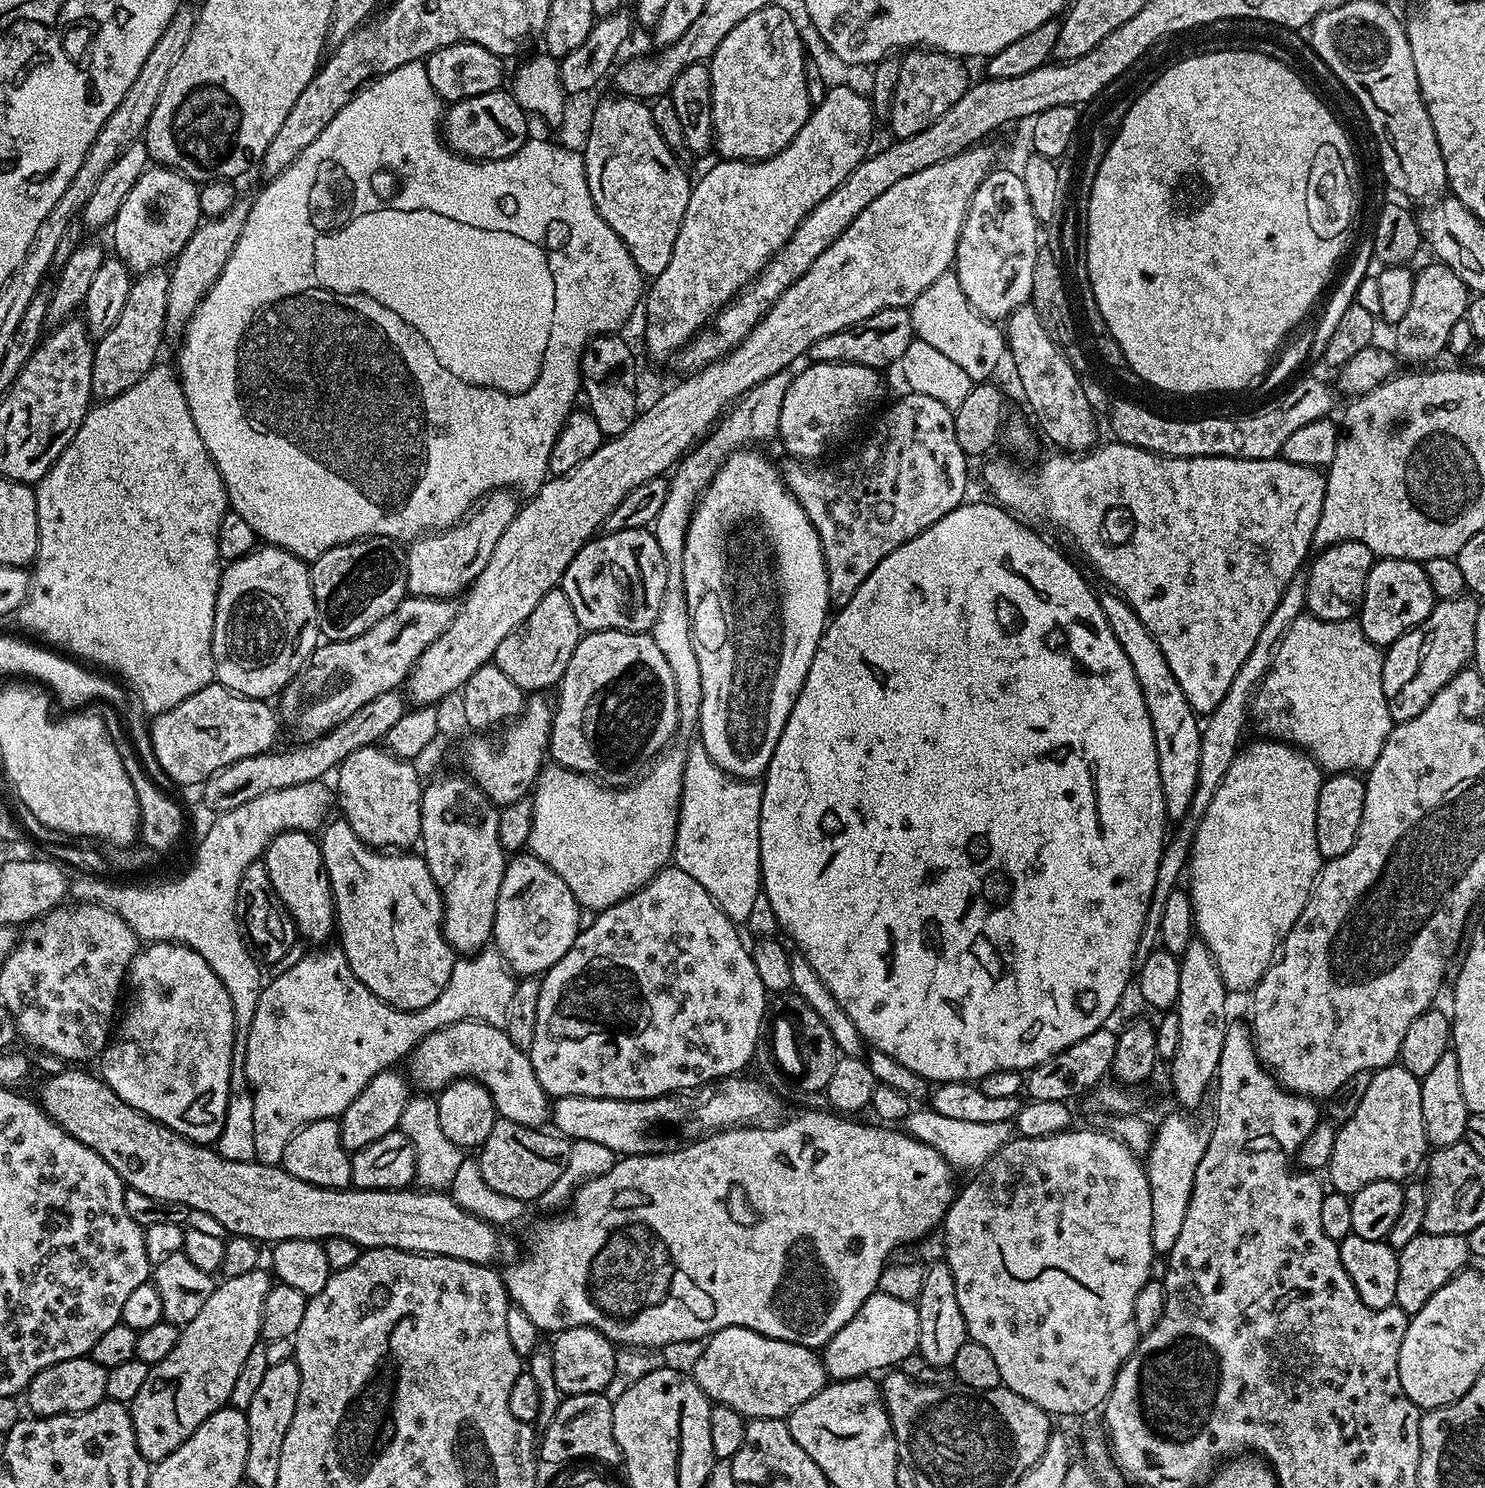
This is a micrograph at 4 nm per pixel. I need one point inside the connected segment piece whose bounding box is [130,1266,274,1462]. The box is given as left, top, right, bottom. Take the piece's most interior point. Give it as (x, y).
(196, 1379)

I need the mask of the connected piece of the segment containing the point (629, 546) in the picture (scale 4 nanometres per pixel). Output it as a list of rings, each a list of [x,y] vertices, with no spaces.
[[[648,528],[634,530],[618,530],[604,532],[588,541],[574,554],[570,566],[566,566],[562,587],[566,598],[570,598],[570,606],[574,606],[574,614],[578,618],[581,629],[604,632],[613,628],[619,632],[651,633],[662,607],[666,589],[667,566],[663,560],[653,533]]]

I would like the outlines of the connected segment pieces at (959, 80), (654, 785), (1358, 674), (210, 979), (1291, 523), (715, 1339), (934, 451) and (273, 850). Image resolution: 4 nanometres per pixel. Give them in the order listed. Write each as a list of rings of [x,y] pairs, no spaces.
[[[917,49],[903,53],[901,59],[901,74],[898,77],[897,88],[894,90],[892,102],[893,137],[896,140],[905,140],[938,122],[958,98],[968,89],[970,77],[957,57],[935,50]]]
[[[669,747],[652,761],[650,767],[635,782],[627,786],[609,786],[552,762],[540,769],[530,793],[534,818],[530,826],[527,851],[537,856],[574,894],[581,909],[602,912],[622,902],[644,887],[657,872],[669,867],[678,830],[678,814],[684,777],[683,747]]]
[[[1311,614],[1300,616],[1290,630],[1286,630],[1276,652],[1275,664],[1256,689],[1251,703],[1251,719],[1256,719],[1265,737],[1307,752],[1325,773],[1363,773],[1374,766],[1394,727],[1382,690],[1383,665],[1384,652],[1366,638],[1359,619],[1319,620]]]
[[[149,943],[132,959],[126,973],[126,988],[132,991],[132,1005],[125,1012],[123,1009],[114,1039],[98,1057],[100,1079],[134,1110],[196,1144],[215,1145],[226,1122],[234,1046],[234,1006],[230,1006],[226,986],[206,966],[202,954],[181,944]]]
[[[1101,443],[1083,454],[1056,454],[1060,456],[1050,457],[1041,466],[1040,473],[1031,472],[1028,468],[1019,468],[1008,460],[989,459],[989,464],[984,468],[984,484],[992,495],[989,497],[1017,517],[1027,518],[1029,521],[1036,520],[1040,516],[1041,508],[1045,518],[1054,527],[1065,528],[1068,531],[1068,536],[1076,543],[1077,550],[1096,567],[1097,574],[1108,583],[1105,585],[1124,597],[1124,601],[1134,609],[1138,618],[1142,618],[1142,626],[1150,630],[1154,642],[1162,646],[1162,654],[1166,654],[1170,671],[1174,678],[1178,678],[1182,694],[1186,694],[1186,702],[1190,702],[1197,714],[1212,713],[1226,698],[1226,692],[1230,690],[1230,684],[1238,674],[1239,667],[1254,648],[1258,634],[1262,634],[1262,626],[1266,626],[1270,614],[1274,614],[1274,606],[1278,606],[1290,578],[1294,578],[1294,574],[1305,567],[1309,559],[1308,552],[1313,551],[1314,530],[1320,521],[1322,502],[1326,494],[1325,473],[1318,468],[1286,462],[1283,458],[1239,460],[1225,456],[1159,456],[1129,444],[1111,443]]]
[[[723,1328],[707,1337],[704,1346],[696,1365],[690,1368],[697,1386],[719,1403],[739,1408],[752,1418],[787,1418],[830,1380],[823,1359],[813,1349],[794,1342],[768,1340],[749,1328]]]
[[[913,391],[896,400],[880,416],[864,445],[853,456],[837,464],[792,462],[783,465],[784,483],[806,510],[810,522],[820,539],[824,561],[828,571],[828,599],[833,605],[843,606],[854,598],[858,586],[898,546],[922,534],[934,522],[938,522],[950,510],[965,503],[968,492],[969,457],[958,446],[958,434],[954,434],[954,412],[936,398]]]
[[[299,831],[279,833],[269,842],[268,848],[265,849],[262,855],[262,863],[270,874],[270,882],[278,894],[278,898],[287,906],[289,914],[292,915],[292,921],[296,923],[297,933],[299,933],[303,939],[305,936],[306,939],[313,940],[316,946],[323,945],[325,941],[327,941],[324,939],[326,939],[331,932],[333,935],[334,925],[336,923],[336,909],[332,902],[330,878],[326,874],[326,866],[320,853],[320,845],[317,837]]]

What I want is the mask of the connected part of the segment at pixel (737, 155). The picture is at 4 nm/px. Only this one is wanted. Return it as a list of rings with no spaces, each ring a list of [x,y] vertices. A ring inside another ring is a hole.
[[[769,2],[762,10],[754,10],[754,14],[750,14],[750,18],[742,18],[742,22],[738,22],[734,26],[734,30],[730,30],[730,34],[726,34],[726,38],[722,38],[718,50],[713,54],[710,61],[710,82],[712,83],[712,135],[714,137],[714,148],[715,151],[721,152],[719,155],[723,159],[769,160],[771,156],[781,152],[791,142],[798,134],[798,130],[802,130],[802,126],[808,121],[810,111],[808,91],[806,90],[805,59],[804,44],[800,41],[800,28],[796,25],[795,18],[786,9],[779,8],[776,2]]]

